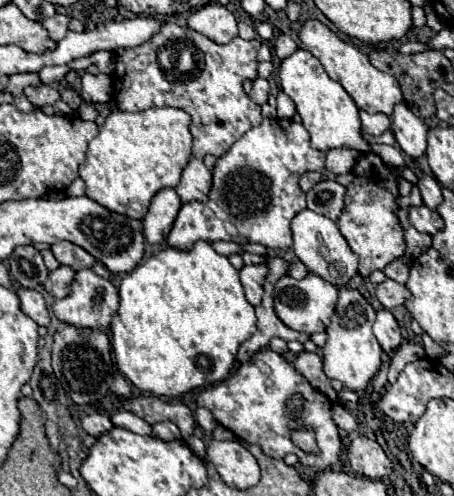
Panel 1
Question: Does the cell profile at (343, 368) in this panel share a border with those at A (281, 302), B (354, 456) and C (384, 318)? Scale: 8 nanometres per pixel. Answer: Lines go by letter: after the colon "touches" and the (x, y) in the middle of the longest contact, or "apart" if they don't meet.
A: touches (334, 309)
B: apart
C: touches (375, 335)

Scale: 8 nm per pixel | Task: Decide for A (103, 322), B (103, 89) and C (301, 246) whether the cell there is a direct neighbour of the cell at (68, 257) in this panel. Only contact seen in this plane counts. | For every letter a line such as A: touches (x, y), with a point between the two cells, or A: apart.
A: touches (83, 269)
B: apart
C: apart

